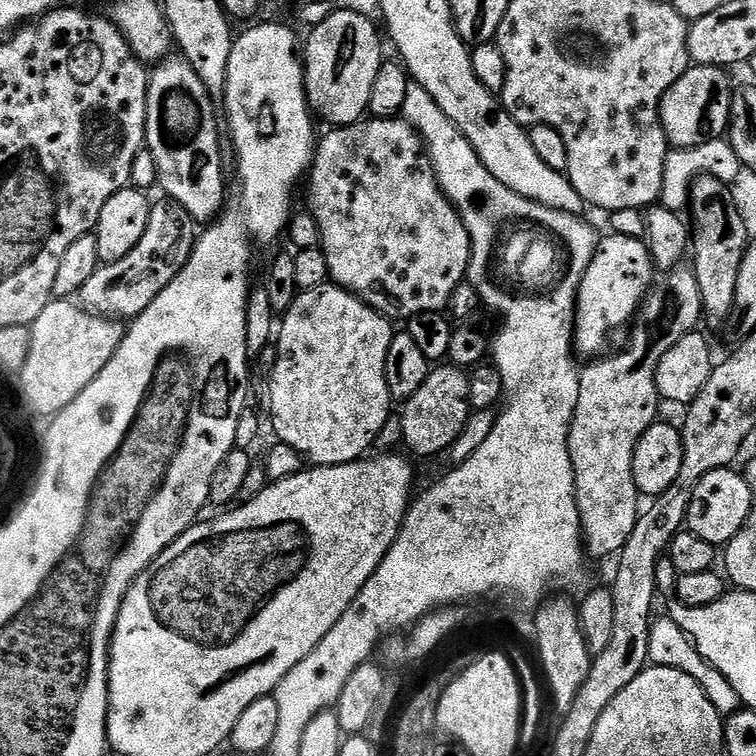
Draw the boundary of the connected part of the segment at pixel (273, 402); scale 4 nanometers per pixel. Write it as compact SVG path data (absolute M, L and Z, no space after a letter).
M329 282L301 292L294 306L283 313L274 340L277 362L270 368L268 408L272 411L275 439L294 446L312 466L329 468L361 459L393 415L394 401L386 382L386 354L390 354L393 335L393 321L345 288Z

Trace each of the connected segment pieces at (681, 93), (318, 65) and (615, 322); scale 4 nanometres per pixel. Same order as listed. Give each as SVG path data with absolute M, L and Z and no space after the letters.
M698 64L689 67L682 78L666 90L664 101L660 104L660 121L672 148L702 146L702 142L719 140L727 133L734 91L734 83L728 75L725 69Z
M333 10L321 25L307 33L308 45L305 43L302 48L304 89L309 108L328 126L358 124L365 119L370 89L374 87L374 78L378 78L381 64L385 63L378 28L377 32L362 13Z
M608 234L597 243L594 258L576 294L574 348L579 355L581 352L587 358L603 358L625 347L626 332L620 328L627 329L635 321L654 283L652 272L652 255L643 239Z

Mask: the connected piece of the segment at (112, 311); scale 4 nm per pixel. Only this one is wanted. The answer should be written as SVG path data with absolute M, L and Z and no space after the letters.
M161 199L153 203L150 222L146 226L146 234L142 234L142 242L113 264L101 264L98 271L90 277L90 282L82 286L78 300L87 311L107 318L135 318L174 282L174 278L191 258L196 245L198 225L192 216L180 204L170 199Z

